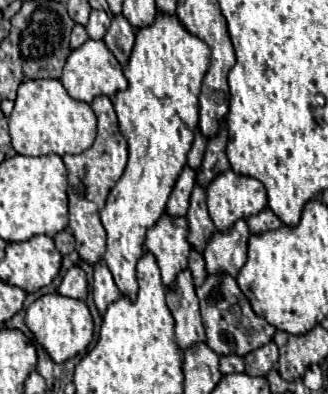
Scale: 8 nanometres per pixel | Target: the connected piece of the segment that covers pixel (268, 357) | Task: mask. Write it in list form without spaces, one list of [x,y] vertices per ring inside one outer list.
[[[267,342],[267,346],[261,346],[259,350],[253,350],[251,354],[247,354],[245,358],[245,374],[249,376],[267,376],[269,370],[273,368],[273,364],[277,362],[279,352],[275,342]]]

